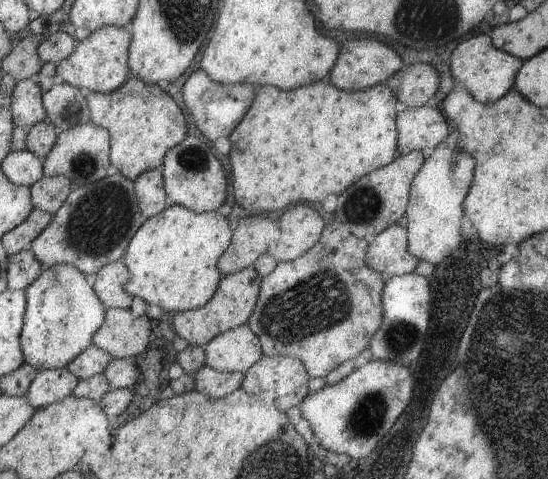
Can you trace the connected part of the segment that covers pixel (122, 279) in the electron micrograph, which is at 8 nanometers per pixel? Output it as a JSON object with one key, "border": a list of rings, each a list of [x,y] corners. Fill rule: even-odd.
{"border":[[[122,261],[109,262],[95,272],[92,290],[105,307],[128,309],[132,296],[126,294],[123,286],[129,278],[130,273]]]}

